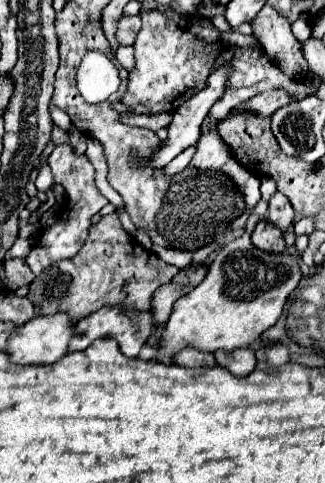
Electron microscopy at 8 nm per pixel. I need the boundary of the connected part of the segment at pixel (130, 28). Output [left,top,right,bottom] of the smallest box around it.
[116,16,140,46]

